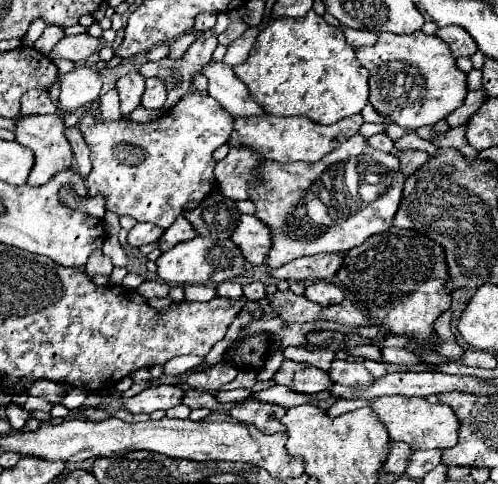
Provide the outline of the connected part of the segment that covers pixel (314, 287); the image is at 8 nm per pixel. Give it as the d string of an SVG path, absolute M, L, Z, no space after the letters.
M311 282L311 284L307 284L307 288L305 288L305 296L311 300L311 302L315 302L315 304L319 304L319 306L333 306L333 304L339 304L339 302L343 302L343 292L341 292L341 288L337 288L335 284L331 284L331 282Z

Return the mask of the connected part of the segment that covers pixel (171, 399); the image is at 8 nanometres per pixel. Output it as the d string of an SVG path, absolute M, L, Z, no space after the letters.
M151 386L143 390L141 394L135 394L131 398L123 398L123 408L137 414L145 412L151 414L153 410L169 410L181 402L181 396L185 394L179 386Z

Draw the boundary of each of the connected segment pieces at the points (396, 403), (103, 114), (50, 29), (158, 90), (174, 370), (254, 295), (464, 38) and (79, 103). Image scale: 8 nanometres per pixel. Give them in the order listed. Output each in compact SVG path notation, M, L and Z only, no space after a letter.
M383 396L383 398L373 398L373 400L345 400L345 398L339 398L329 410L327 414L329 416L341 416L345 412L353 412L357 408L363 408L363 406L369 406L377 412L379 420L383 422L383 426L387 428L389 436L393 440L399 440L399 442L405 442L409 444L411 448L419 450L431 450L431 448L449 448L449 446L455 446L457 442L457 434L459 434L459 418L457 414L447 406L447 404L429 404L425 398L417 398L417 396Z
M115 88L100 97L99 110L97 120L115 121L121 118L119 98Z
M47 26L41 38L35 42L35 48L41 50L43 54L49 54L51 48L63 38L63 28L61 26Z
M147 78L147 86L145 86L145 92L143 92L141 106L149 108L149 110L163 108L165 96L167 96L167 94L165 94L165 86L161 84L161 80L157 80L157 78Z
M177 356L177 358L171 358L167 364L165 364L165 374L167 376L177 376L177 374L183 374L195 366L199 366L203 362L203 358L199 356Z
M251 282L243 286L243 296L249 300L261 300L265 296L265 284L263 282Z
M445 26L439 28L437 36L449 44L449 50L455 58L463 58L463 56L473 56L479 48L475 46L475 40L471 38L471 34L459 26Z
M75 66L73 72L65 74L61 80L59 94L59 110L61 112L77 112L85 104L99 98L101 92L101 76L89 66Z

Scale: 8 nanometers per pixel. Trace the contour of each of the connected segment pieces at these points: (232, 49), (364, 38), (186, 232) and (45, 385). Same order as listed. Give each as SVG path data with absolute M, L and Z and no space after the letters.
M247 28L239 38L235 38L229 48L227 48L227 54L223 58L223 62L227 66L237 66L237 64L243 64L249 56L249 50L251 46L255 44L255 38L257 38L259 30L257 28Z
M355 30L355 34L345 34L345 38L349 46L359 48L359 46L371 46L377 40L377 34L367 32L367 30Z
M181 216L171 228L167 228L167 230L163 232L163 236L159 238L159 248L161 248L161 252L167 252L167 250L171 250L175 244L193 240L195 236L197 236L197 232L193 230L193 226Z
M49 380L35 381L27 389L29 395L41 397L52 405L62 403L64 392L60 384Z

